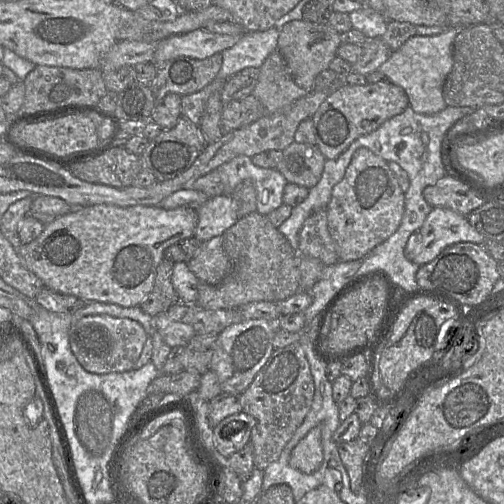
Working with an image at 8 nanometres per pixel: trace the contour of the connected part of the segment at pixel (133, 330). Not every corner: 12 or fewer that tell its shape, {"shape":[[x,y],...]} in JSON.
{"shape":[[82,317],[73,354],[95,374],[133,370],[147,338],[137,321]]}

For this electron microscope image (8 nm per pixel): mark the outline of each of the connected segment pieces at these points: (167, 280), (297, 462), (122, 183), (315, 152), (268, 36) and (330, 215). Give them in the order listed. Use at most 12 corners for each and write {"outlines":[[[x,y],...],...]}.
{"outlines":[[[162,259],[153,289],[139,305],[151,317],[179,302],[173,264]],[[315,426],[291,451],[289,465],[311,474],[321,466]],[[110,146],[69,168],[82,181],[132,186],[141,157]],[[293,142],[276,169],[288,183],[310,189],[326,158],[316,144]],[[278,28],[244,32],[221,52],[216,79],[260,68],[277,49]],[[355,151],[326,207],[339,262],[398,229],[404,194],[384,159]]]}

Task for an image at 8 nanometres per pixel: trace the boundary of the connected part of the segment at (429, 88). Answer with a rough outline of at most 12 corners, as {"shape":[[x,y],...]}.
{"shape":[[458,30],[412,36],[379,67],[416,113],[447,107]]}

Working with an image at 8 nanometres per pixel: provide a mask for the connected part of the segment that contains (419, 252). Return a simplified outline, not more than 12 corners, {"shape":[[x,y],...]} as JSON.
{"shape":[[432,208],[418,230],[421,266],[459,242],[486,239],[462,216]]}

